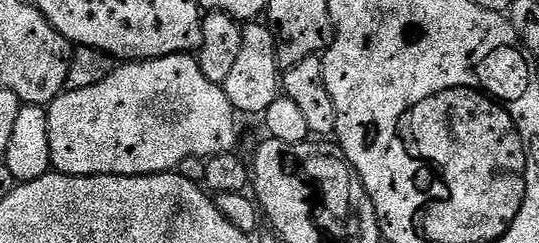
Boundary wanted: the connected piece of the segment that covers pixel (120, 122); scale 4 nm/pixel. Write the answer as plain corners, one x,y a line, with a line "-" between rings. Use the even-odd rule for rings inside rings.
169,55
159,59
139,59
126,61
112,73
106,73
99,84
75,91
65,90
49,103
48,141
50,142
50,161
53,170
60,175
162,175
166,171
174,171
184,161
184,157
196,157
207,160
212,155
225,155
233,152
238,143
238,127
234,124
236,112
232,101
228,101
225,86
208,81
200,69
197,58
189,55

